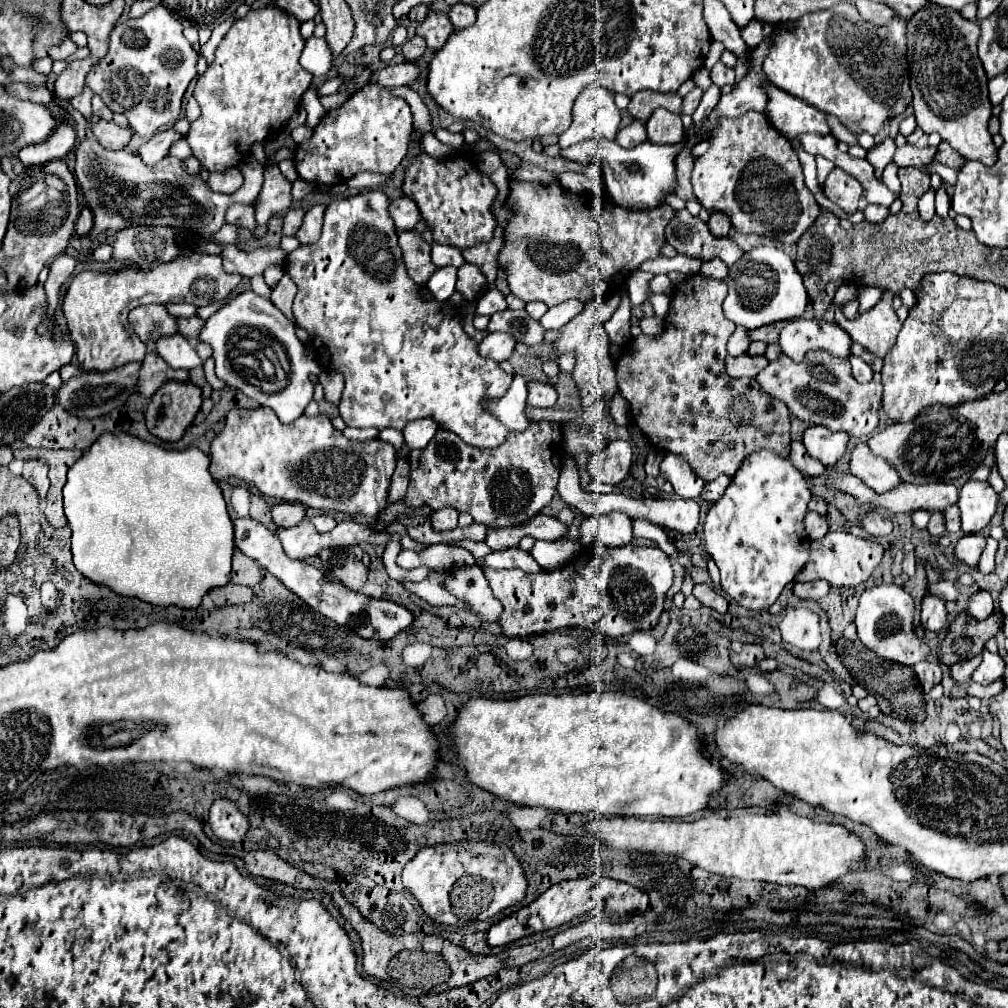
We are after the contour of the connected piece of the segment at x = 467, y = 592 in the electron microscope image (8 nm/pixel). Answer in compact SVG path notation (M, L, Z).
M464 568L446 574L444 588L458 600L470 606L482 622L498 622L502 604L494 598L490 584L480 568Z

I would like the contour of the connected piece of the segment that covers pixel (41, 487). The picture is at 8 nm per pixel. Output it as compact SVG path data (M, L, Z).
M40 458L24 460L22 478L28 480L36 488L36 492L40 494L40 498L46 496L48 486L50 486L50 480L48 480L48 464L44 460L40 460Z

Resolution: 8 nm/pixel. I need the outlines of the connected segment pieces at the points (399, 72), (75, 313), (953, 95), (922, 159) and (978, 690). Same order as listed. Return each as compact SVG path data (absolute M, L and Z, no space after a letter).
M402 62L402 64L392 64L382 70L376 70L372 74L370 84L378 84L378 86L390 90L390 88L398 88L398 86L408 86L416 76L418 76L418 66L412 62Z
M188 252L184 256L178 256L174 262L162 264L158 268L152 270L134 270L134 268L122 268L114 274L98 274L98 272L80 272L74 276L72 284L68 286L66 294L64 294L64 302L62 302L62 312L64 318L68 322L70 328L70 338L76 342L76 350L78 350L78 360L82 364L84 370L112 370L116 366L128 364L128 362L140 362L146 354L146 344L138 340L136 332L128 332L128 314L136 308L142 306L138 304L144 296L152 298L152 302L160 302L160 304L180 304L180 302L188 302L194 306L208 306L214 304L218 300L222 300L224 296L228 296L242 278L232 278L230 274L224 272L222 268L222 258L220 256L212 256L212 254L200 254L200 252Z
M926 4L906 20L906 60L918 128L922 128L924 134L940 134L942 140L950 142L966 160L992 166L996 162L996 148L988 134L992 106L986 88L988 78L976 54L978 36L978 22L962 18L956 10Z
M904 144L900 148L896 148L894 152L894 162L900 168L912 168L912 166L920 166L920 164L928 164L934 156L936 148L916 148L912 144Z
M996 680L996 682L992 682L992 684L981 685L975 682L972 682L968 689L968 695L978 697L980 699L989 699L998 692L1002 692L1006 688L1006 684L1004 684L1004 680Z

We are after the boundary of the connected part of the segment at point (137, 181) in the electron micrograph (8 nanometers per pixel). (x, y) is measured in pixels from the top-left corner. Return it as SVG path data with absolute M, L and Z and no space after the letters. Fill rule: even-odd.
M88 126L86 140L76 148L76 176L94 214L94 228L90 232L90 238L96 238L106 230L120 232L128 226L172 226L194 230L202 238L210 238L222 228L226 210L232 204L252 204L264 182L264 166L254 158L246 158L238 165L244 176L242 188L230 196L216 194L198 174L188 174L180 158L164 158L160 164L148 166L140 156L134 156L126 150L112 152L100 148L98 142L90 140L90 136L92 134ZM90 144L98 148L90 150ZM102 180L114 180L118 182L118 186L106 186Z

